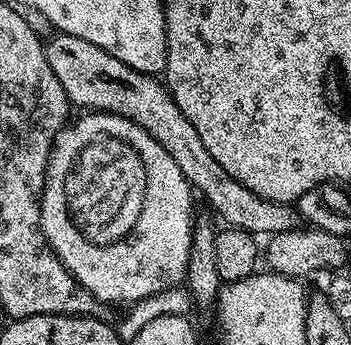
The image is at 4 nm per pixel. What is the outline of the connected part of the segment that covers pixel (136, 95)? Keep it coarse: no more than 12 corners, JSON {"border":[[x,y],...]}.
{"border":[[49,35],[69,105],[133,120],[224,219],[257,238],[298,228],[292,204],[224,173],[155,75]]}

